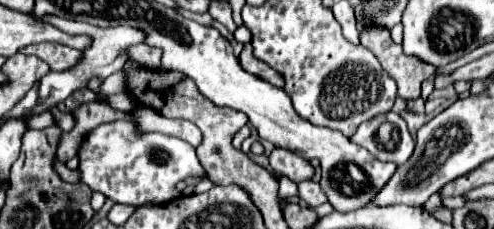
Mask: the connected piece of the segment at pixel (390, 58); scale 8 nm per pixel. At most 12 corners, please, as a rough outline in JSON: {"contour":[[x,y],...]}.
{"contour":[[369,24],[361,44],[397,82],[405,100],[421,96],[435,66],[403,54],[389,30]]}

